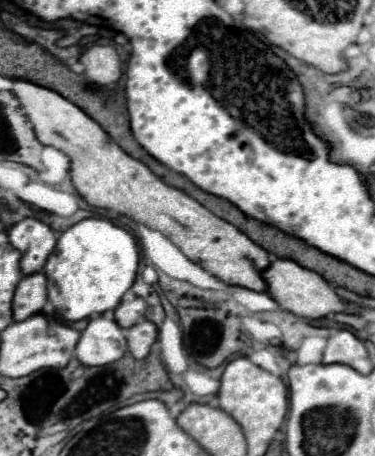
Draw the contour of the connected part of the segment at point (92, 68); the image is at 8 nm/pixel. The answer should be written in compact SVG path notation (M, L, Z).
M94 45L80 59L86 77L96 85L112 85L120 77L120 55L112 45Z

